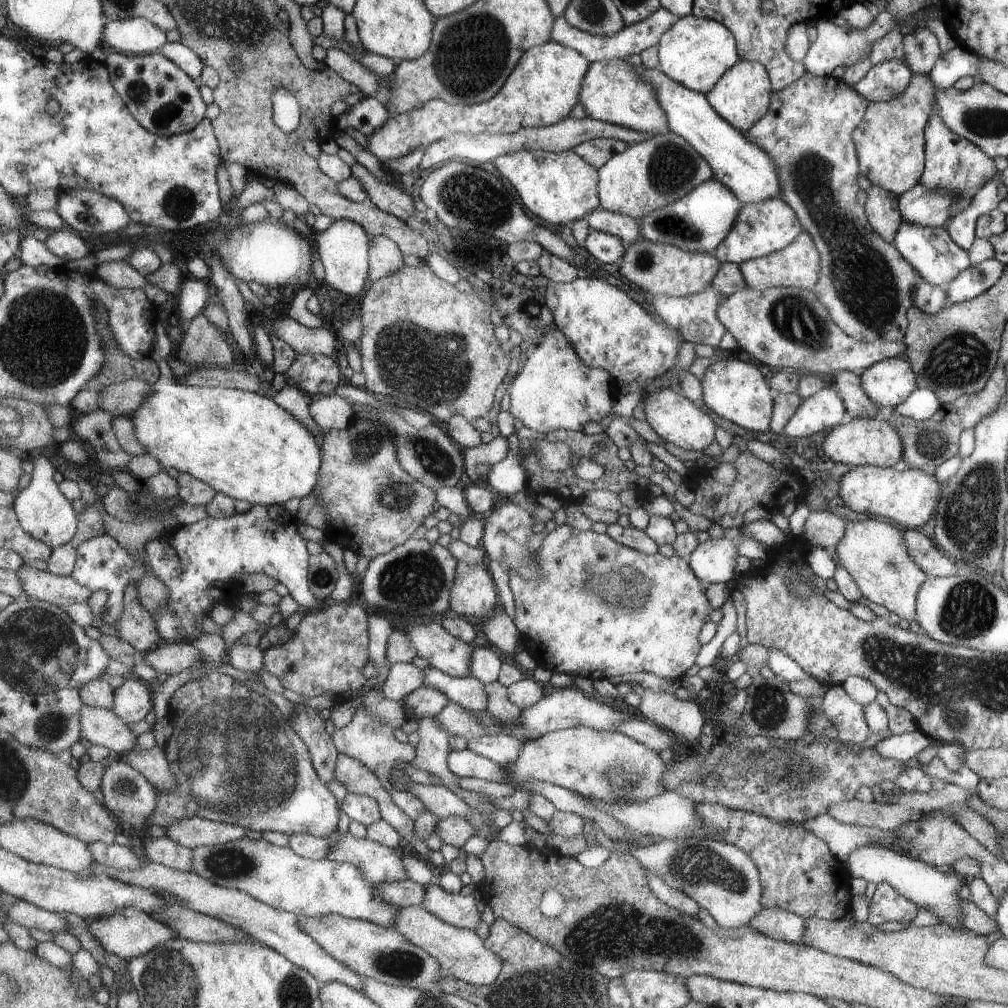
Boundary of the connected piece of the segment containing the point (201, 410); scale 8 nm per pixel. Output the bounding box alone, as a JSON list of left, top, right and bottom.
[131,321,323,507]

